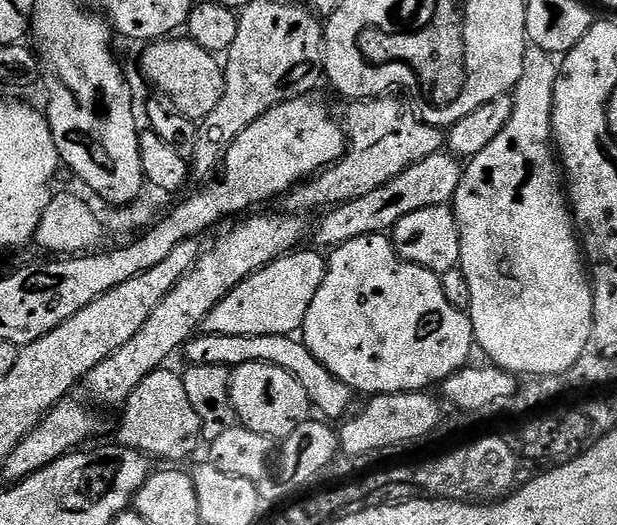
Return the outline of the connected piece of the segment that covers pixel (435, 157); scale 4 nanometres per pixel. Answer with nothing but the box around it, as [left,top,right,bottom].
[312,151,463,250]

